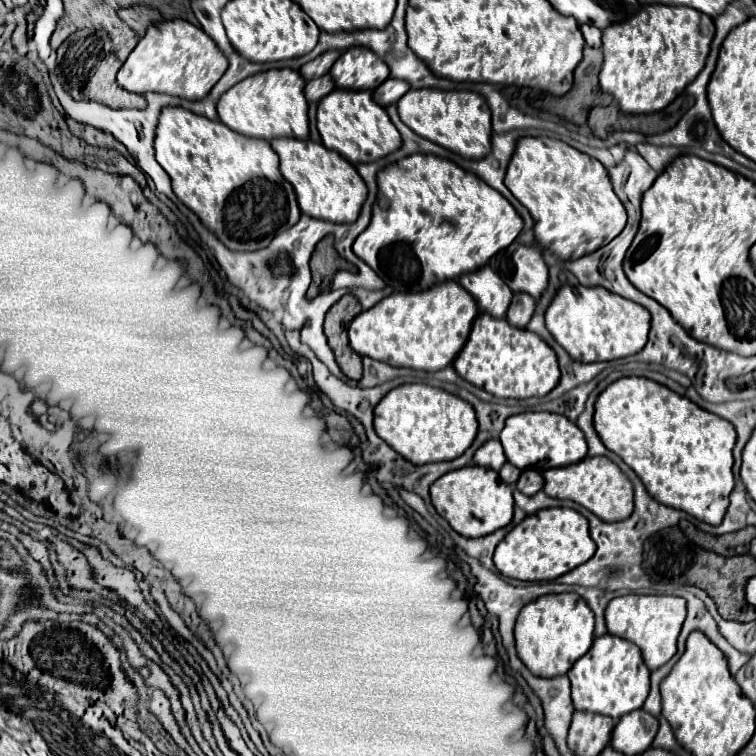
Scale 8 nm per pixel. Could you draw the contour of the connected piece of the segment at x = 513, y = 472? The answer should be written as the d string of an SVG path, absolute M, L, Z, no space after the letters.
M506 462L498 474L500 474L500 478L502 478L504 484L516 486L516 480L518 480L518 476L520 476L520 470L518 470L516 466L512 466L510 462Z

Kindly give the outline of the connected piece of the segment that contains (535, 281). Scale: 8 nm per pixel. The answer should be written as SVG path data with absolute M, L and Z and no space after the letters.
M520 244L512 254L514 272L506 280L512 292L526 292L534 298L540 298L548 288L548 266L542 258L542 250L538 246Z

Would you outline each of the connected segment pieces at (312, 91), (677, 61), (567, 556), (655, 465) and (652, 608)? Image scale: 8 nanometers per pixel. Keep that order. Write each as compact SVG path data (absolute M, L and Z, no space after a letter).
M326 74L326 76L320 76L320 78L314 78L314 80L306 82L304 94L306 94L308 102L320 102L332 90L334 90L334 80L332 80L330 74Z
M644 4L640 12L602 32L604 64L600 88L614 96L625 114L664 110L704 68L714 36L714 22L688 6Z
M546 508L526 516L506 538L496 546L494 566L502 576L544 582L570 572L572 568L590 560L596 552L596 544L588 532L588 520L570 508Z
M620 378L612 382L596 400L594 412L594 428L604 442L604 446L616 452L642 480L646 492L666 504L670 508L684 510L700 522L718 526L726 514L728 498L734 488L734 454L732 448L736 444L736 430L724 418L702 410L686 396L672 392L670 388L648 380L648 378Z
M618 596L608 604L606 626L608 632L634 642L644 658L648 670L664 666L676 654L676 640L686 618L686 600L680 596Z

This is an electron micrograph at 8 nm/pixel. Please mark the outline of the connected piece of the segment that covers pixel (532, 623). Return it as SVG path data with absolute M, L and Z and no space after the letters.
M544 594L526 604L514 626L516 654L534 676L566 674L594 640L594 612L576 594Z

